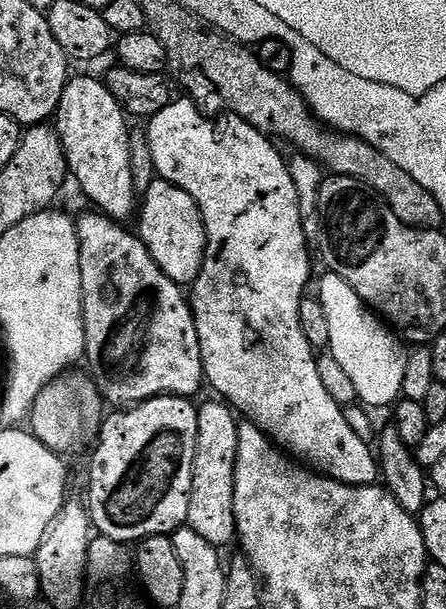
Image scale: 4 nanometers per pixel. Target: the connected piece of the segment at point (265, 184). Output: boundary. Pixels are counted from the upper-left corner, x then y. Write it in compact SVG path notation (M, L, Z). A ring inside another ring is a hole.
M179 98L169 102L166 108L162 108L162 112L147 119L146 129L150 144L150 156L154 156L154 168L157 175L166 179L170 184L182 188L182 192L190 192L190 196L194 196L194 204L198 204L206 228L206 240L208 241L206 256L198 280L190 287L190 305L198 328L198 340L204 361L204 376L207 385L209 387L212 385L220 393L217 395L223 401L239 411L241 415L244 413L243 417L247 421L254 423L262 433L268 435L281 450L287 452L293 459L315 468L325 478L333 478L342 484L371 486L381 477L377 455L374 453L373 447L369 443L363 442L354 432L354 428L350 428L343 409L334 400L334 396L330 396L330 392L326 392L326 388L318 376L317 355L306 340L306 336L302 332L302 324L298 320L300 301L306 297L307 290L304 289L307 288L308 277L312 274L312 262L308 259L308 238L304 235L304 218L300 215L300 190L296 187L296 182L292 179L292 174L288 171L283 156L276 151L277 143L268 135L263 134L261 130L250 125L249 122L243 122L241 118L235 116L229 117L229 122L215 126L190 99Z

